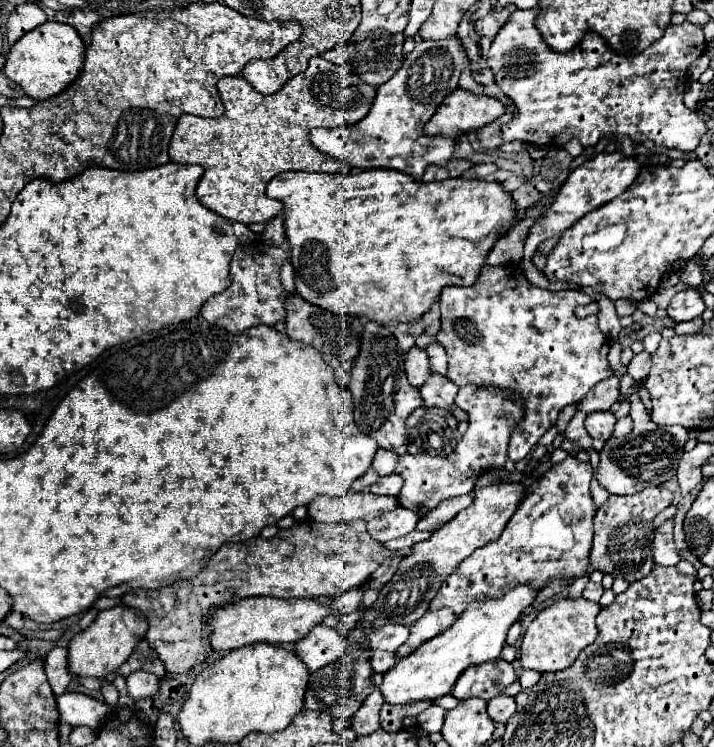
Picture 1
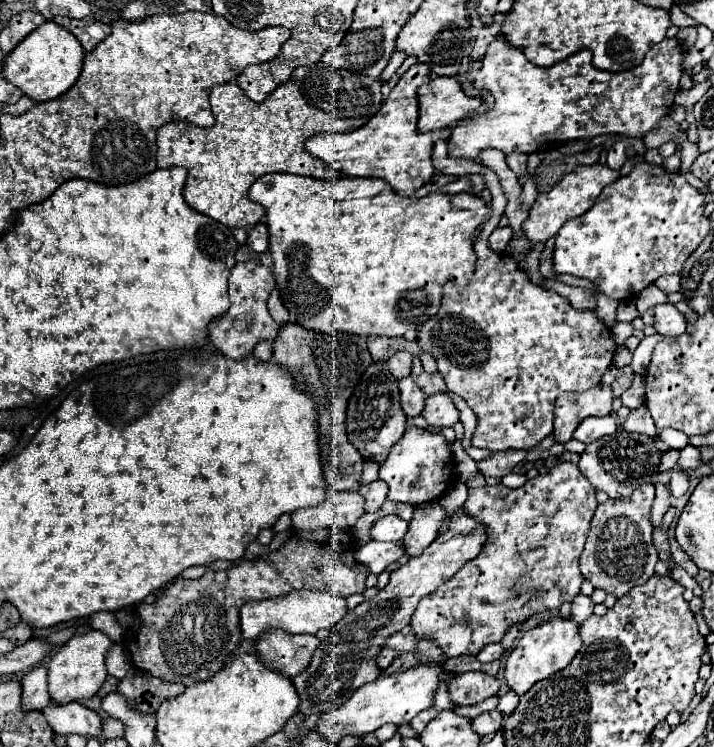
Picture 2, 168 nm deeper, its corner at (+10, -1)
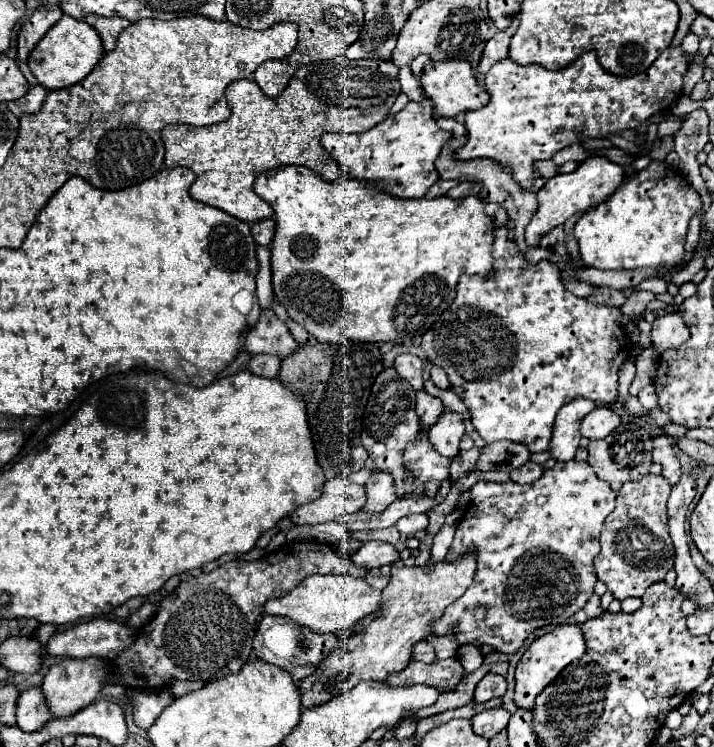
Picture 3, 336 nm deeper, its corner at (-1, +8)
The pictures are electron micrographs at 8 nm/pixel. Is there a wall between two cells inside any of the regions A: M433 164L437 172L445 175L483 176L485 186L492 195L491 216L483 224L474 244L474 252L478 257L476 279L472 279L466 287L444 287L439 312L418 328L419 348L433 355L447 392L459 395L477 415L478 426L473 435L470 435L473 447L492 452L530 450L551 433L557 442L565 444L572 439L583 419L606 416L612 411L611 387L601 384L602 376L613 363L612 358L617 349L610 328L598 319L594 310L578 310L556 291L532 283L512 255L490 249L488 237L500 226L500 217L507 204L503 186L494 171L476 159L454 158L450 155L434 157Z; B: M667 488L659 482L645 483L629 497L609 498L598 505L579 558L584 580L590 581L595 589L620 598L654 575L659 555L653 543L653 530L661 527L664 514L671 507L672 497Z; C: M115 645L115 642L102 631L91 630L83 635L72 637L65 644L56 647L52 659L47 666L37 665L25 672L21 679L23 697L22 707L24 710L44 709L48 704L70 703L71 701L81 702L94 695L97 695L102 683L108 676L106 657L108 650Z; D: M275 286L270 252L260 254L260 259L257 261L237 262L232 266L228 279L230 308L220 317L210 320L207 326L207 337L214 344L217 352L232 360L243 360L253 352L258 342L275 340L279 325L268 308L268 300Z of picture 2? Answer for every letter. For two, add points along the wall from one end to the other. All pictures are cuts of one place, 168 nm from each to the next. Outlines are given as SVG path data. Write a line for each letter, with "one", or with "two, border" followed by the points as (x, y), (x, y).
A: two, border (600, 384), (593, 385), (582, 391), (563, 392), (555, 400), (552, 423), (553, 432)
B: two, border (655, 484), (654, 499), (649, 514), (649, 521), (653, 529)
C: two, border (47, 666), (47, 689), (52, 701)
D: one

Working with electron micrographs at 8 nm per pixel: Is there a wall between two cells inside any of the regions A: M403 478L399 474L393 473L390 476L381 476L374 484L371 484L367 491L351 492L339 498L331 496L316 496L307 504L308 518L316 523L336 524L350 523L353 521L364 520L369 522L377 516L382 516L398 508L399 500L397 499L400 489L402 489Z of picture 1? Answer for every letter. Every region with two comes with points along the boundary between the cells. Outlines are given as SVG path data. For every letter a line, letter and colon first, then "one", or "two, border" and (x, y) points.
A: two, border (367, 490), (376, 495), (393, 495), (396, 497)

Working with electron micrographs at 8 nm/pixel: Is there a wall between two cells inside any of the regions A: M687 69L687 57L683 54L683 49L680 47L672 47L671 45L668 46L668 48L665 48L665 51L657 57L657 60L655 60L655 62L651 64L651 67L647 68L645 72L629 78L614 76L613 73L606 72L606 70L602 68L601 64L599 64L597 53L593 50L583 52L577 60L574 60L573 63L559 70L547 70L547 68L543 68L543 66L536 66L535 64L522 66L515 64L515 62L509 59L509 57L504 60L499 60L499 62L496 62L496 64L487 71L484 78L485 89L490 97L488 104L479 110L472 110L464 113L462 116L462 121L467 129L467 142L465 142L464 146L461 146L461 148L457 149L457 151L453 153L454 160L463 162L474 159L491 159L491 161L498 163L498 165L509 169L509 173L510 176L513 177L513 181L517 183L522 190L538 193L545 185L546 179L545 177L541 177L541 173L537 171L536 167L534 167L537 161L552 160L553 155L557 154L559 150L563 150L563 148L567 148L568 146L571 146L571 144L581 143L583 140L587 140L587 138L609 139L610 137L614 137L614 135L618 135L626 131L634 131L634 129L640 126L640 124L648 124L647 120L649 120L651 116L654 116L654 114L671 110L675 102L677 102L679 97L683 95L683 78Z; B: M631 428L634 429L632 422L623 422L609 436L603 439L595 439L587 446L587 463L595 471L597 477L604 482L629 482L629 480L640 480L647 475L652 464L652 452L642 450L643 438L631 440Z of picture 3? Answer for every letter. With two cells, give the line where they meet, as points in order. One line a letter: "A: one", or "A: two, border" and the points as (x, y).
A: one
B: one

